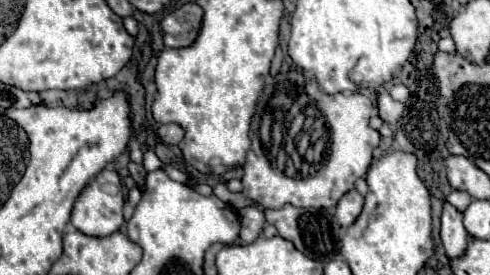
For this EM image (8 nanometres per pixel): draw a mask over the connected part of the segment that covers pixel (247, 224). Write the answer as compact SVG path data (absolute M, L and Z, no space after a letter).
M245 207L245 209L239 209L239 217L241 217L241 227L243 227L241 229L241 241L253 243L261 235L261 229L265 223L263 211L257 207Z

